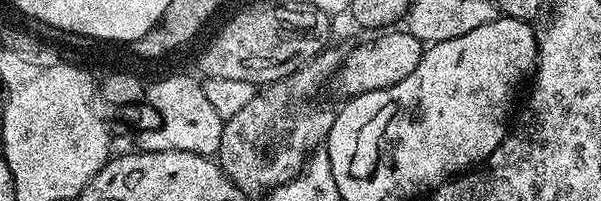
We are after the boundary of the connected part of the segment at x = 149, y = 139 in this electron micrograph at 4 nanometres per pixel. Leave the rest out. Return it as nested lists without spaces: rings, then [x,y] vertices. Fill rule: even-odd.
[[[173,74],[169,75],[168,78],[157,78],[152,82],[156,83],[147,84],[146,99],[148,97],[149,105],[156,110],[156,115],[160,118],[160,124],[157,127],[150,128],[149,131],[142,132],[140,136],[136,135],[134,139],[135,146],[141,151],[185,151],[186,153],[194,153],[205,157],[215,156],[220,150],[224,120],[218,117],[218,113],[214,113],[214,109],[206,101],[201,84],[195,78]]]

